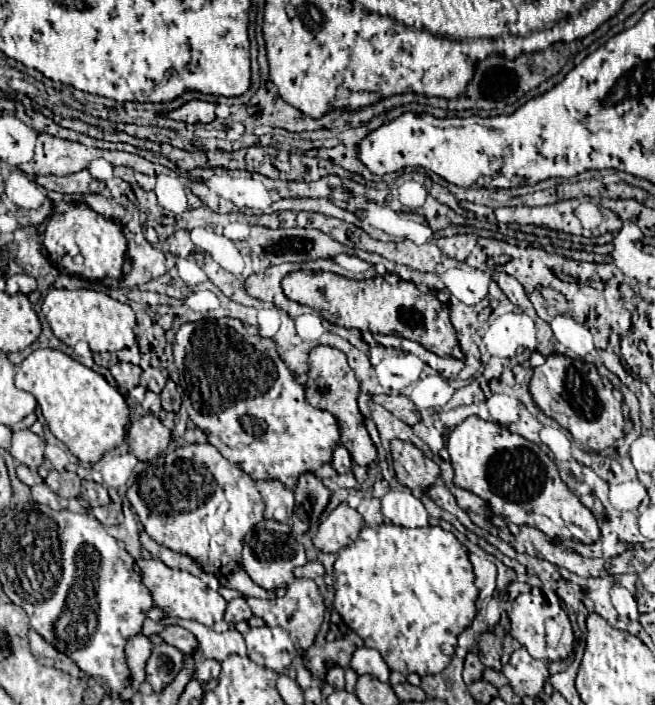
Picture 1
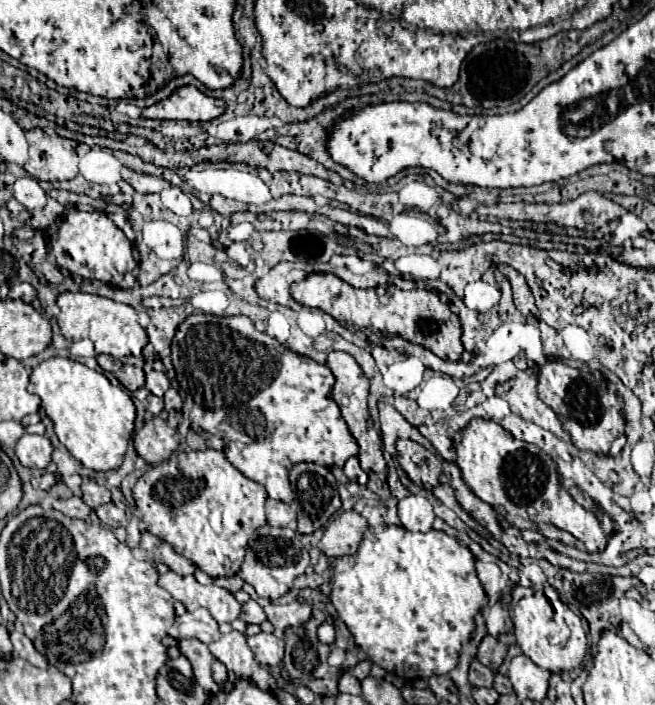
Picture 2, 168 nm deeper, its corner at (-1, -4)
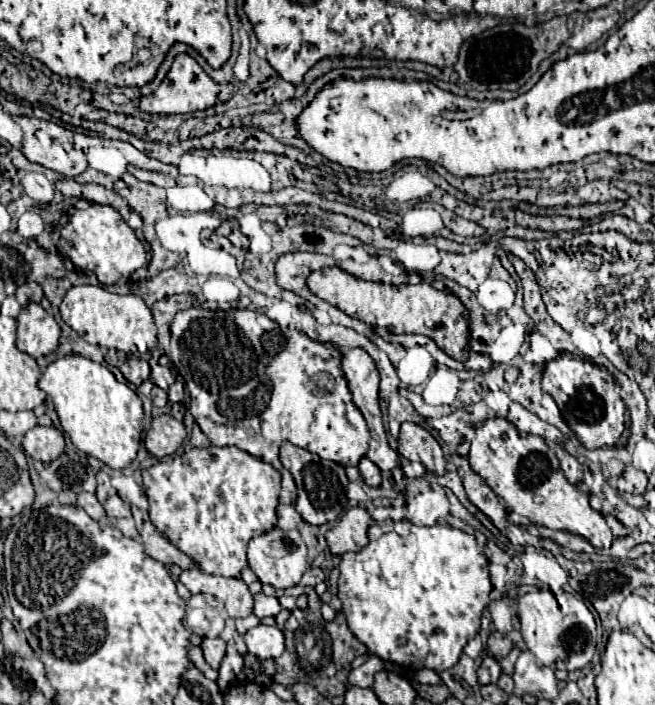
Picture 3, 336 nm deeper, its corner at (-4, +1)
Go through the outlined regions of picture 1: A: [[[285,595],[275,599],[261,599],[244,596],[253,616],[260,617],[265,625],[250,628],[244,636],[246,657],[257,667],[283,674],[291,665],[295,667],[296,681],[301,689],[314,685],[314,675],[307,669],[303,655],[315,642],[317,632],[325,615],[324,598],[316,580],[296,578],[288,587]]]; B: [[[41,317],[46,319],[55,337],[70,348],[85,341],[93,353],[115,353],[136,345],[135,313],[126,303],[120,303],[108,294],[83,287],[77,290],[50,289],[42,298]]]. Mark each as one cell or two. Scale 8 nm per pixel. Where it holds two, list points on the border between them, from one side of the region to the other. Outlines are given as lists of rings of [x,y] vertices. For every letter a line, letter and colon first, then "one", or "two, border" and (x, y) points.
A: two, border (265, 625), (282, 627), (295, 641), (296, 654), (291, 661), (292, 664)
B: one

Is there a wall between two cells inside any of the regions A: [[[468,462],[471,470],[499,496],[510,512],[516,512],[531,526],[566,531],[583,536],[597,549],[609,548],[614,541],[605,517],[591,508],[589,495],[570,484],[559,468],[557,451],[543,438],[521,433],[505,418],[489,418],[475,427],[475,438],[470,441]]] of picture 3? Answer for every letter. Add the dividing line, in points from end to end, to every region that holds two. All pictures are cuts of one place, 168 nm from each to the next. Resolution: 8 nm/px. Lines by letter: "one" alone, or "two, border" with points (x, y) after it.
A: one

